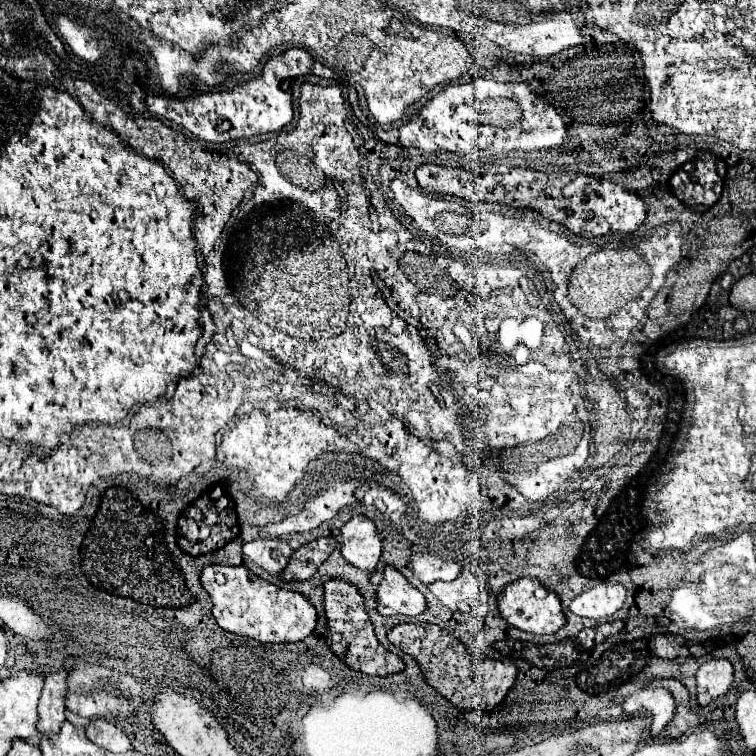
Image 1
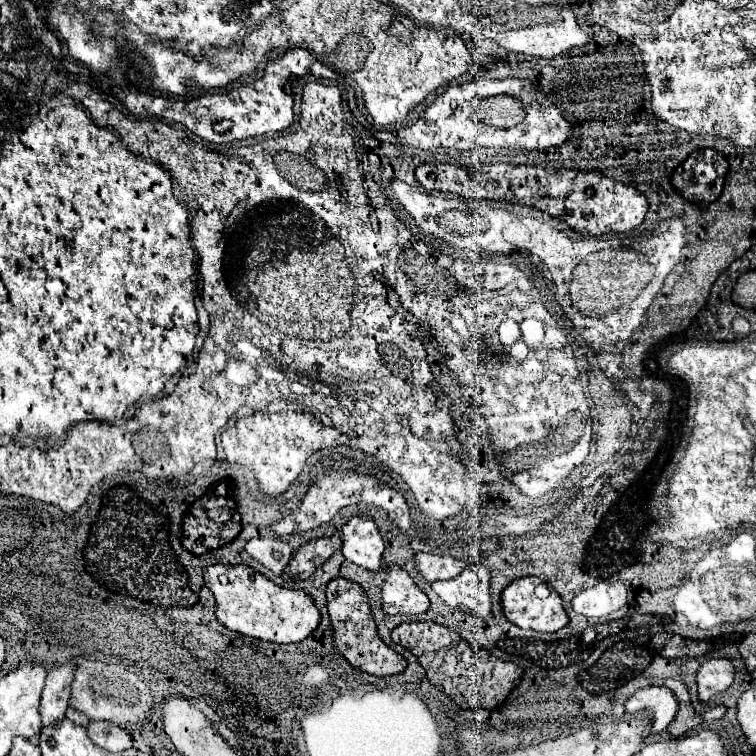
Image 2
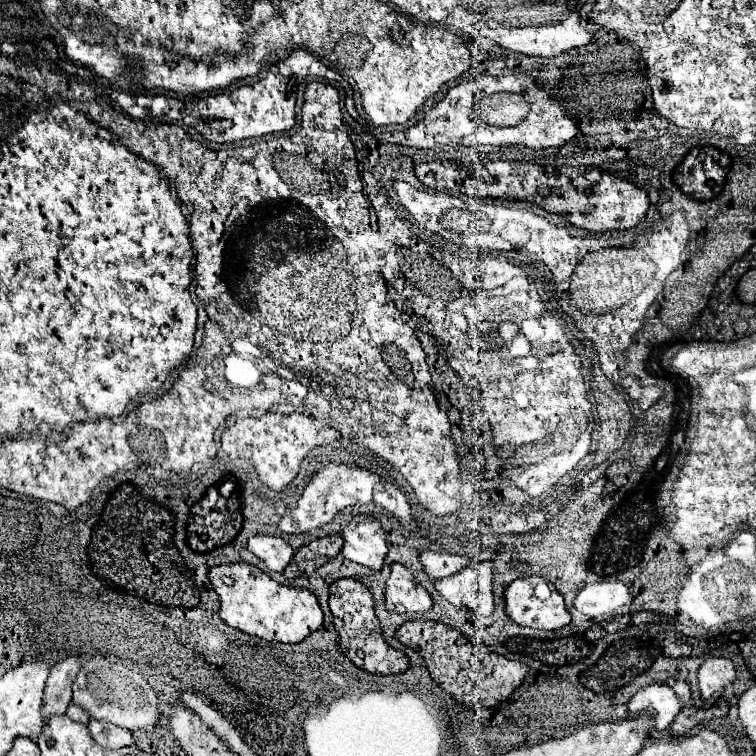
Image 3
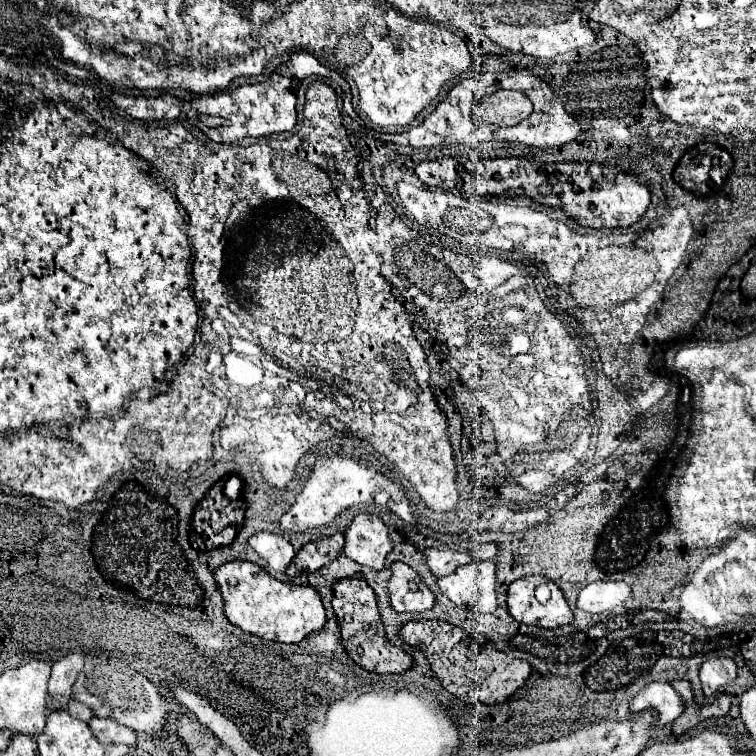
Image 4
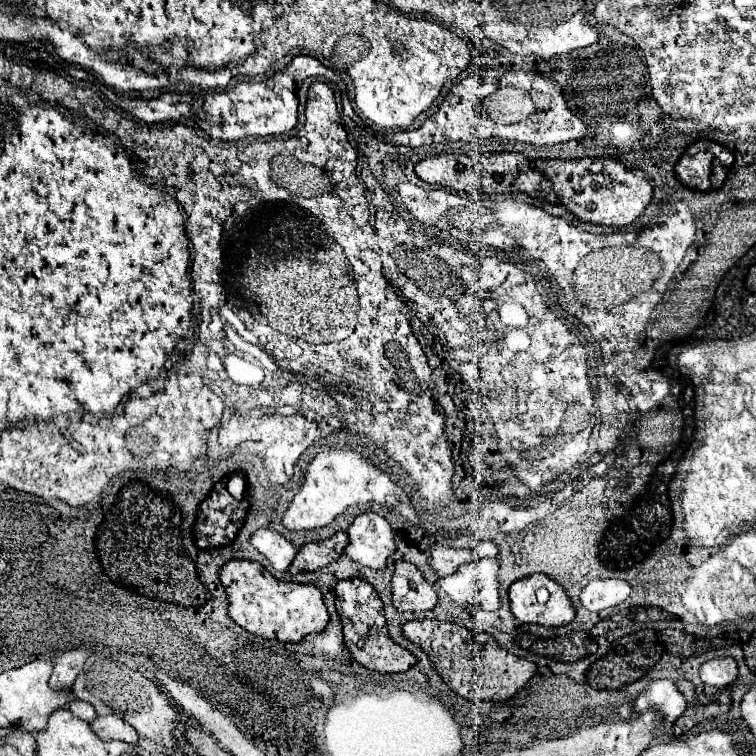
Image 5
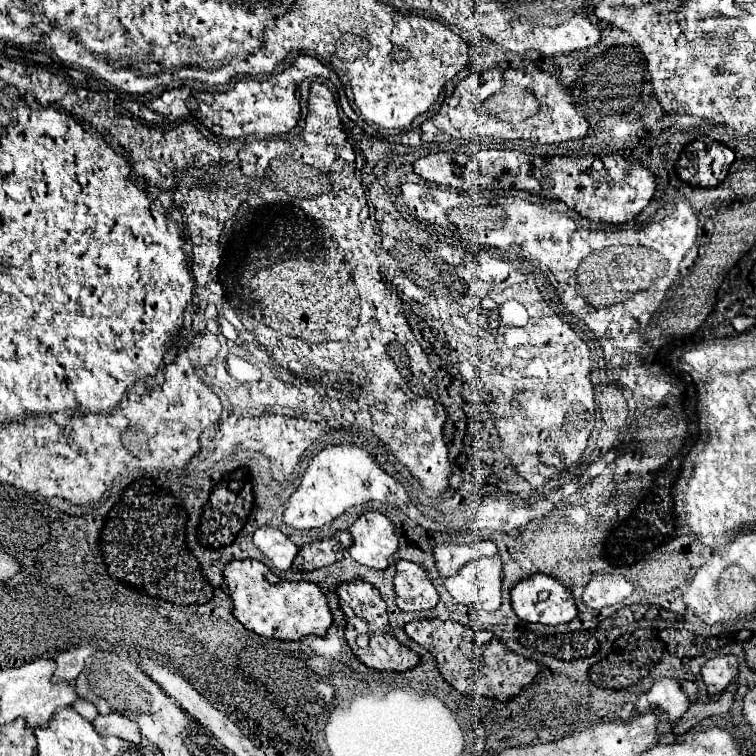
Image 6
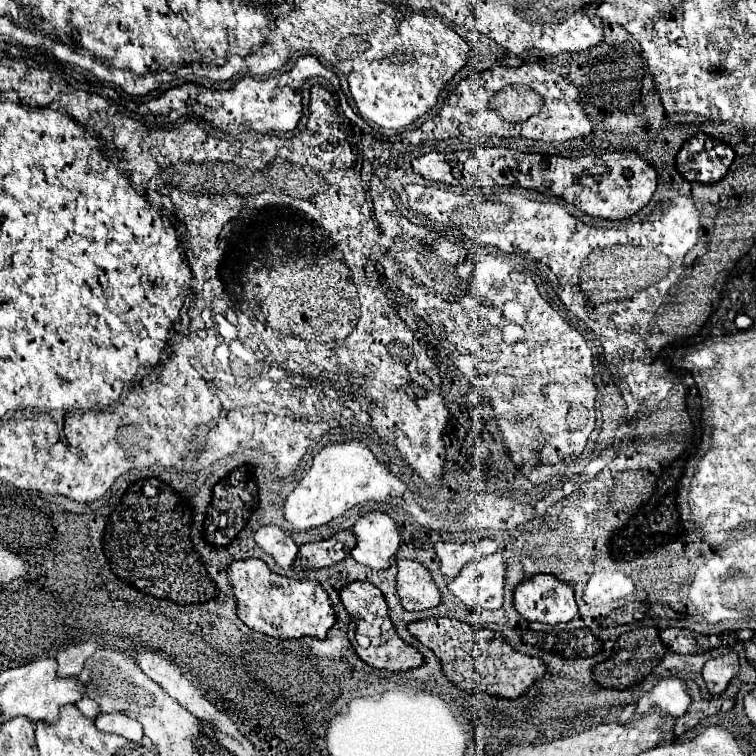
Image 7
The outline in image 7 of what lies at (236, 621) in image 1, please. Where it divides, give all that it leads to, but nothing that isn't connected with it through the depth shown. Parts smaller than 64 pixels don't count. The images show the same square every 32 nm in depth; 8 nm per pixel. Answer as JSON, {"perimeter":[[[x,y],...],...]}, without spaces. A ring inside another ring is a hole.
{"perimeter":[[[260,558],[232,562],[228,566],[228,576],[238,602],[238,616],[256,632],[288,640],[300,636],[326,638],[328,630],[336,624],[336,612],[330,604],[330,598],[322,584],[314,584],[314,580],[294,580],[280,576],[272,572]]]}

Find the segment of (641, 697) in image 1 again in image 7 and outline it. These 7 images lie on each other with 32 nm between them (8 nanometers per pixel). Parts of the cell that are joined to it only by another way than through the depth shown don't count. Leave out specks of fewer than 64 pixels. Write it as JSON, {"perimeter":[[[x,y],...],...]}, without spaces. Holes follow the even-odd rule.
{"perimeter":[[[662,678],[650,692],[638,700],[638,714],[648,714],[648,710],[660,708],[670,716],[682,716],[690,706],[690,696],[686,682],[680,678]]]}

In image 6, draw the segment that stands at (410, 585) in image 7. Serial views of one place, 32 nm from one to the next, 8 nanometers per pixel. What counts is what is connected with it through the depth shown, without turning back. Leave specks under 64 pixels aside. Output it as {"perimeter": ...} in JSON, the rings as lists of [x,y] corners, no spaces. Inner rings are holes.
{"perimeter":[[[398,560],[396,570],[398,572],[394,576],[394,588],[398,608],[406,612],[418,612],[434,608],[438,604],[438,590],[430,582],[424,568],[410,560]]]}

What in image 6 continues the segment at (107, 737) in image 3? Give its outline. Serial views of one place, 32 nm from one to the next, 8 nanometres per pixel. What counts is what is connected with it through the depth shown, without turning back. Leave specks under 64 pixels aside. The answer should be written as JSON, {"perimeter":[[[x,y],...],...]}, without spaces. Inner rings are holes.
{"perimeter":[[[106,714],[106,716],[98,716],[94,722],[94,728],[102,734],[102,736],[118,736],[122,740],[128,740],[132,744],[138,744],[142,734],[140,728],[136,728],[136,724],[132,724],[132,720],[128,720],[126,716],[120,714]]]}

